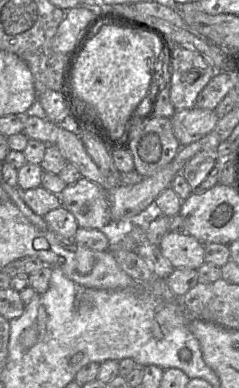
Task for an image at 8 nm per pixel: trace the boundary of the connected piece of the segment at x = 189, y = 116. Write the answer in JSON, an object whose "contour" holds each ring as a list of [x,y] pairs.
{"contour":[[[194,107],[177,110],[171,122],[180,145],[186,146],[210,133],[219,119],[215,110]]]}

